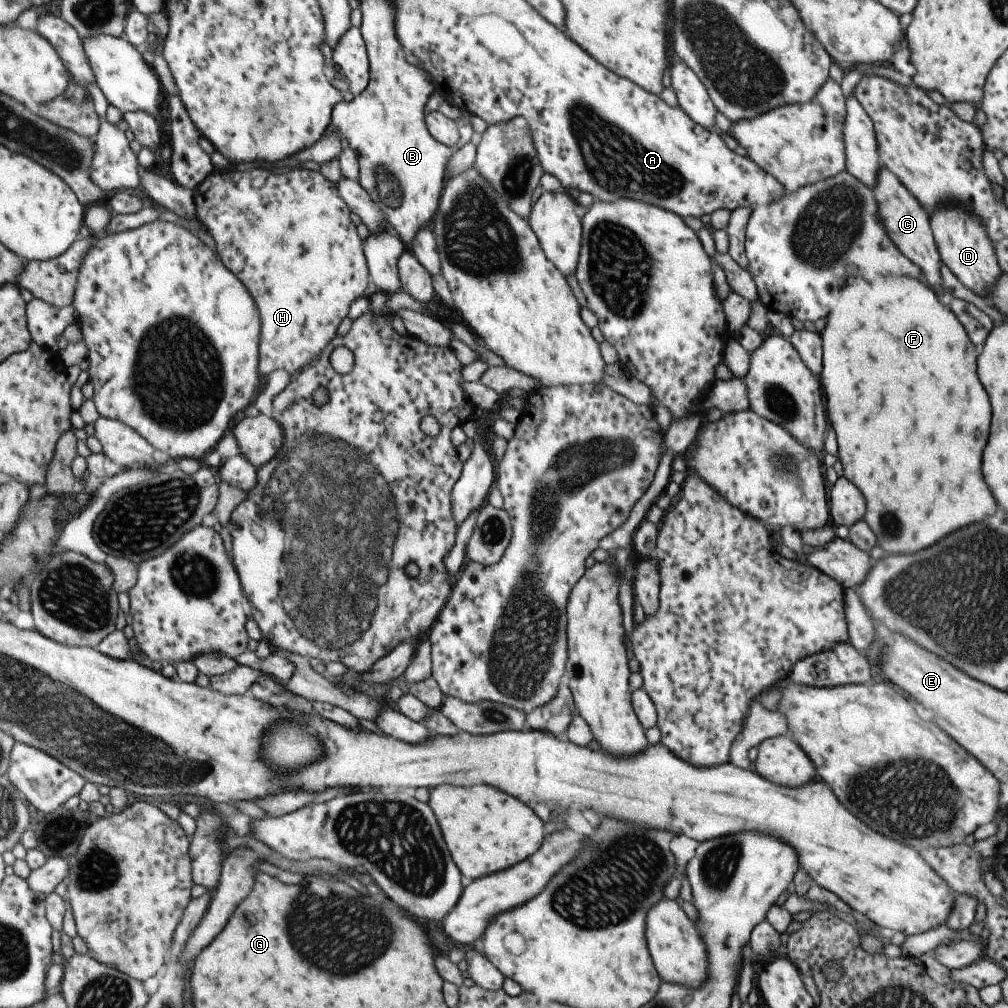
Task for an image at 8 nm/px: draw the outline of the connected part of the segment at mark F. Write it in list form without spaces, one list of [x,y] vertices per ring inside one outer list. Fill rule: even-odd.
[[[893,276],[893,278],[877,278],[871,282],[865,280],[849,280],[847,286],[839,288],[835,294],[835,302],[826,316],[824,328],[819,332],[821,344],[823,344],[823,368],[821,369],[820,385],[822,394],[825,394],[825,412],[827,420],[837,436],[837,446],[839,446],[839,462],[843,464],[843,476],[855,484],[855,488],[863,494],[865,498],[865,514],[863,520],[867,526],[871,526],[871,532],[875,534],[875,546],[880,546],[881,550],[887,554],[911,554],[923,548],[929,548],[935,544],[939,538],[967,526],[981,522],[995,510],[995,500],[989,494],[981,474],[981,450],[985,448],[987,440],[987,428],[989,428],[989,400],[985,390],[981,388],[977,380],[977,370],[975,370],[975,350],[957,322],[957,318],[951,310],[945,310],[939,300],[931,294],[925,284],[913,280],[913,278],[903,278],[903,276]],[[855,286],[861,286],[859,302],[855,302]]]

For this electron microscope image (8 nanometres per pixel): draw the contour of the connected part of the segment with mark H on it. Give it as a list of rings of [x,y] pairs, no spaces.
[[[298,168],[286,171],[276,173],[263,169],[243,174],[235,169],[213,169],[191,190],[196,218],[215,242],[221,264],[243,283],[255,300],[261,324],[257,345],[259,376],[267,376],[275,370],[285,370],[294,376],[305,369],[336,335],[337,326],[347,316],[349,304],[371,289],[361,239],[349,219],[347,204],[337,194],[335,183],[325,179],[319,171]]]

